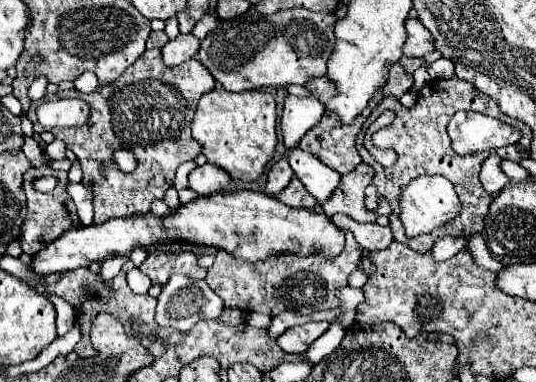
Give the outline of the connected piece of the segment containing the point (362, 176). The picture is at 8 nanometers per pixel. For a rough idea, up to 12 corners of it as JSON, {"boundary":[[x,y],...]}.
{"boundary":[[367,163],[343,175],[321,205],[329,217],[345,213],[359,223],[375,221],[365,209],[365,187],[375,171]]}

